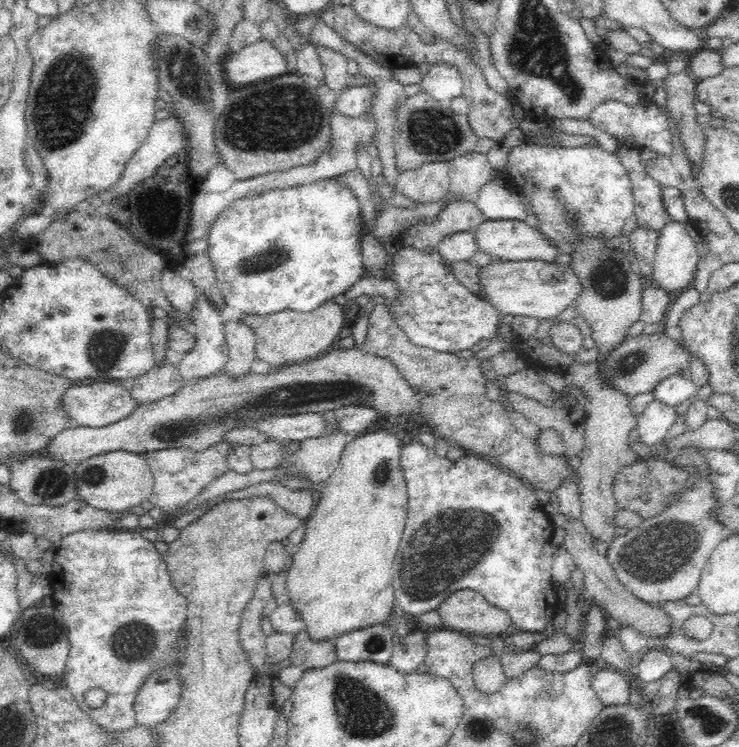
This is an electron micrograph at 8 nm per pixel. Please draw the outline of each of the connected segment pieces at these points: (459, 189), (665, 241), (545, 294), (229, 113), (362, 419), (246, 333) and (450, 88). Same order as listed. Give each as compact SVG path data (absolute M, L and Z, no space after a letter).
M473 150L456 156L450 163L450 189L460 201L469 201L474 193L494 180L492 165L482 152Z
M668 222L659 232L653 280L669 293L679 295L690 288L698 262L698 243L692 239L682 222Z
M494 260L488 266L480 267L482 286L480 292L501 314L530 316L532 318L558 318L570 306L575 307L576 298L582 292L580 277L570 266L558 263L534 261Z
M295 72L262 79L240 90L228 88L220 92L228 94L228 106L216 120L215 145L224 164L234 172L238 180L247 180L272 172L284 172L296 166L308 166L310 162L316 162L327 146L327 142L330 141L332 110L322 104L316 87L304 83L300 75Z
M346 404L333 411L338 419L338 427L335 430L346 432L351 436L369 428L380 416L375 408L359 404Z
M241 320L225 321L224 331L229 348L229 357L222 372L232 378L240 378L252 374L254 358L256 358L256 335Z
M444 63L432 64L420 81L420 90L432 98L449 103L462 94L463 80L460 71Z

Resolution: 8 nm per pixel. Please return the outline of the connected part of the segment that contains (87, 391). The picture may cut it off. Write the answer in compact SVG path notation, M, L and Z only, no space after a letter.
M112 380L84 385L74 384L66 389L66 392L62 395L61 403L66 414L76 420L76 426L90 428L108 426L113 422L118 422L118 420L126 418L136 406L141 405L130 395L129 385L118 385L113 383Z

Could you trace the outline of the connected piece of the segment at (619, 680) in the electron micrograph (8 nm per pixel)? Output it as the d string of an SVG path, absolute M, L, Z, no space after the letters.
M610 669L594 674L591 686L604 706L622 706L629 703L630 685L634 683L627 674Z

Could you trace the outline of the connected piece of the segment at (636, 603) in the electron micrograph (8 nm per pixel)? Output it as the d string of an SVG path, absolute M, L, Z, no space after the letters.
M578 518L570 522L564 547L573 556L576 566L583 572L584 590L578 600L593 599L600 604L608 615L619 622L619 626L630 625L646 637L665 637L670 632L670 617L659 607L642 602L628 590L616 576L606 556L600 555L594 547L594 538Z

